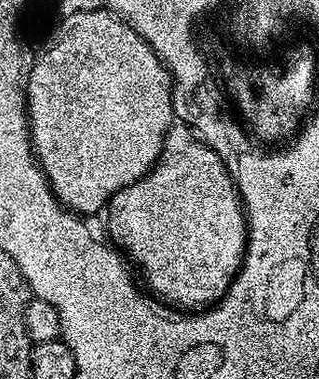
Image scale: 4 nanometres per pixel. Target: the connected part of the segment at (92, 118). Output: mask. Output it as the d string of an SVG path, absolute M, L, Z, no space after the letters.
M117 19L114 25L104 25L104 47L88 51L88 61L66 61L66 67L52 69L52 67L37 67L31 64L25 80L25 95L28 105L28 123L31 129L32 147L36 154L37 163L44 171L48 183L52 187L56 198L70 211L87 215L86 213L100 212L107 206L118 189L126 189L134 185L147 171L151 171L164 150L164 134L172 126L175 115L172 105L172 75L164 67L162 60L150 49L150 45L139 33L128 24L125 19Z

